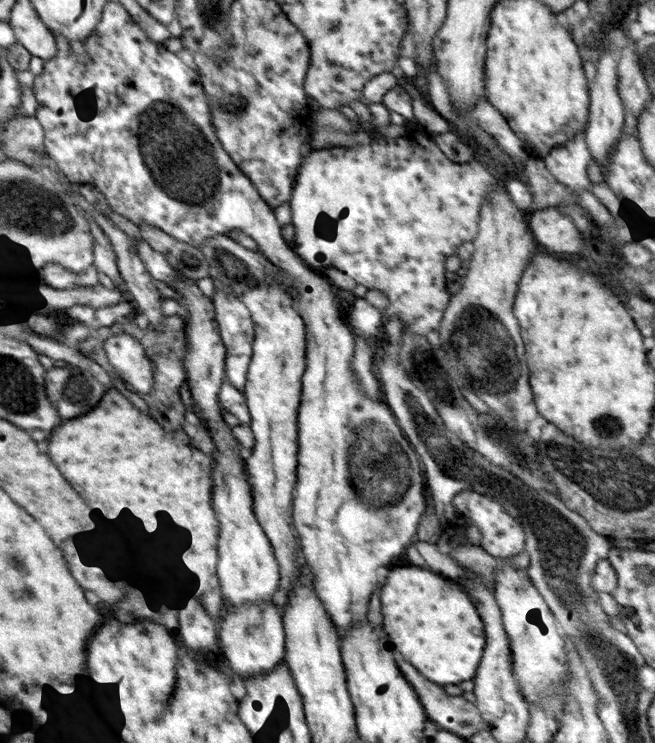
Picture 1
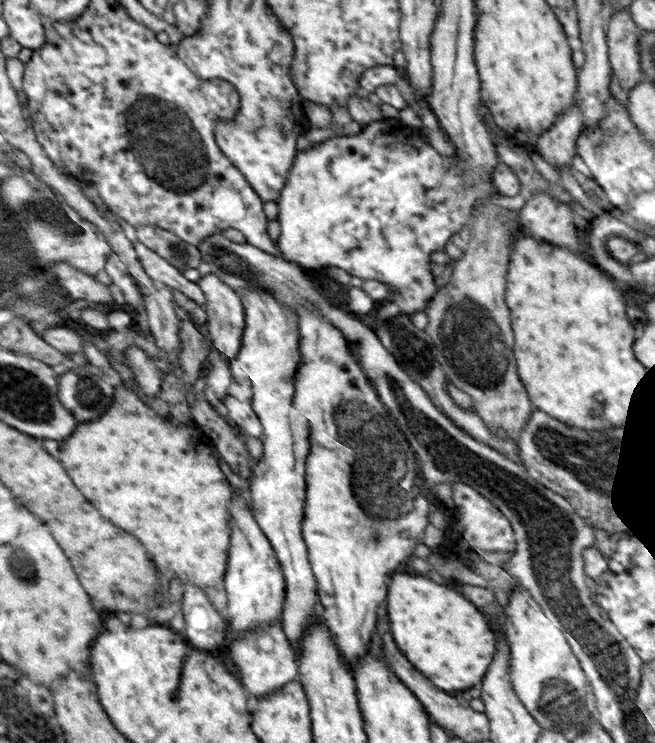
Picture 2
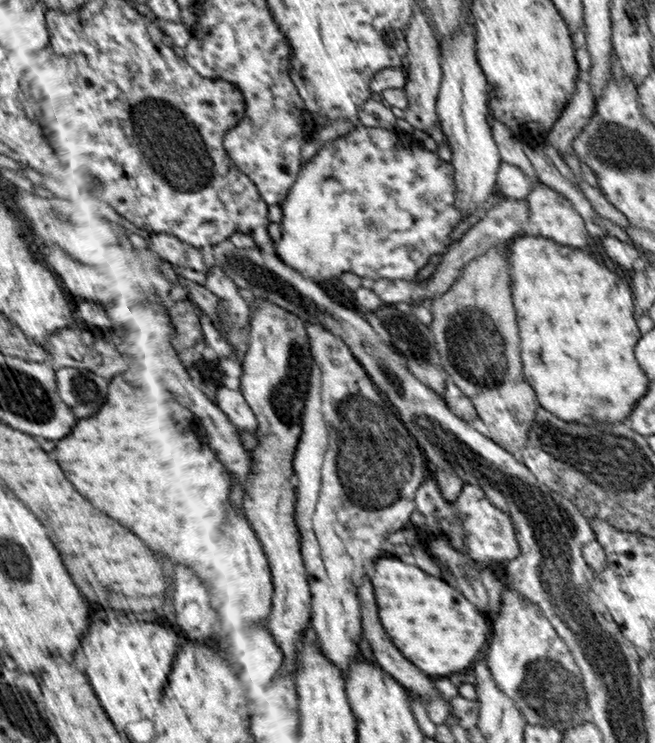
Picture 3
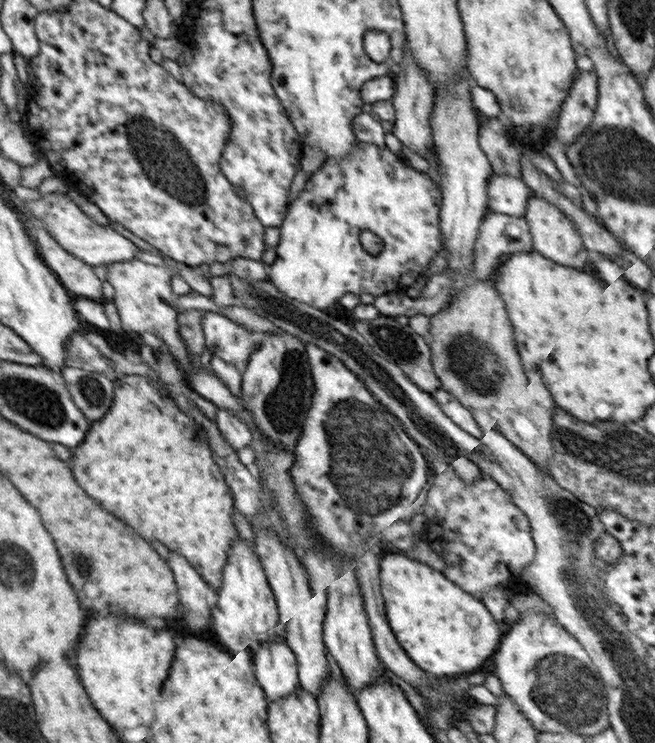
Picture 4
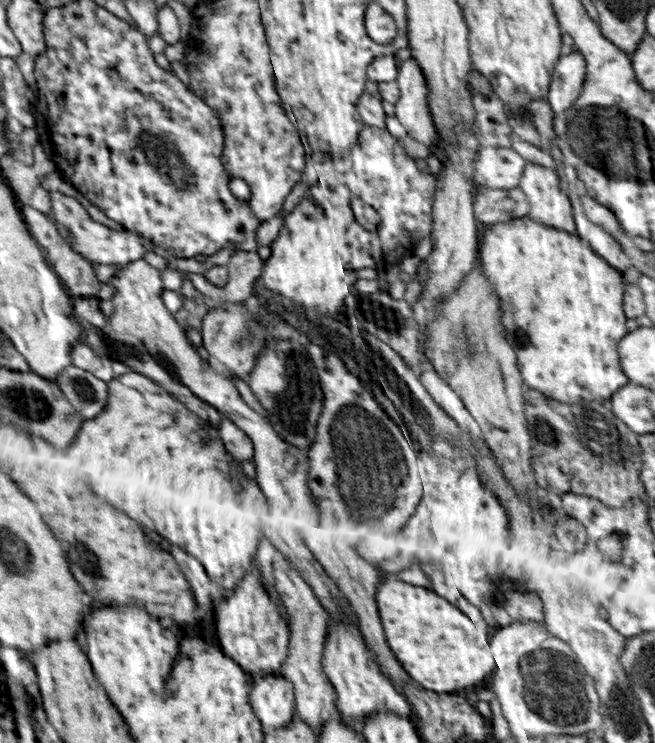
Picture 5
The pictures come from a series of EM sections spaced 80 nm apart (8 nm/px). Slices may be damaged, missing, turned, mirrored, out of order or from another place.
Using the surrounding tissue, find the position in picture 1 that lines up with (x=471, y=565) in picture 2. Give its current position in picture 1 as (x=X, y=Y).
(x=462, y=557)

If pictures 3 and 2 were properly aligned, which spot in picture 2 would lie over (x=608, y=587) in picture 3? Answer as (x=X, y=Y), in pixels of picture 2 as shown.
(x=601, y=585)

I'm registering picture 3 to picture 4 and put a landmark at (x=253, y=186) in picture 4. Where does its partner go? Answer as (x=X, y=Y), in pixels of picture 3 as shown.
(x=256, y=166)

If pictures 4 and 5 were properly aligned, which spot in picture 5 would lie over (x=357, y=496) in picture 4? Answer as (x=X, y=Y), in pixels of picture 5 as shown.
(x=359, y=507)

